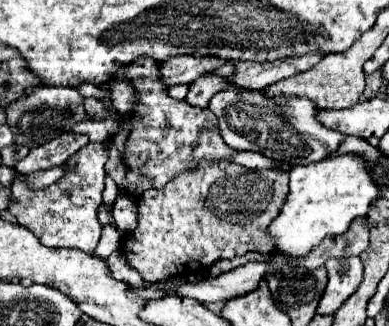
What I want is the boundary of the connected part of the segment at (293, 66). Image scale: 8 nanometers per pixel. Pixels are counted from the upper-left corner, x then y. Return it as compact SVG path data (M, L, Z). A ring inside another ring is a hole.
M302 55L302 57L292 57L284 61L274 61L274 63L254 63L254 61L240 61L234 63L234 73L228 77L228 81L236 87L244 89L264 89L266 85L272 85L280 79L304 73L312 69L322 55Z

